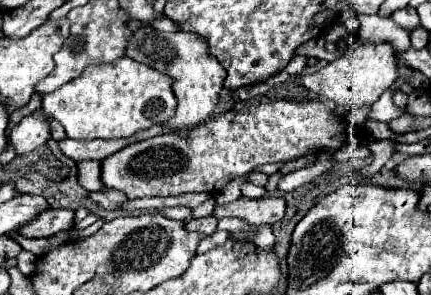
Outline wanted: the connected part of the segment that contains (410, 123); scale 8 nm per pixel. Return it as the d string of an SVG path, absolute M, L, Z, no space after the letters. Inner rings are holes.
M405 112L403 116L391 120L391 122L389 122L389 128L391 128L391 132L395 132L395 134L413 132L413 130L415 130L415 116L411 116L409 112Z

